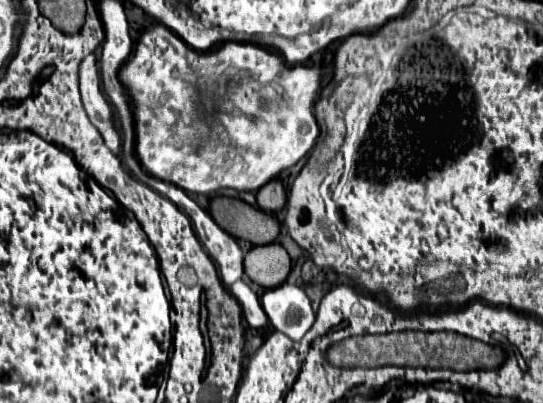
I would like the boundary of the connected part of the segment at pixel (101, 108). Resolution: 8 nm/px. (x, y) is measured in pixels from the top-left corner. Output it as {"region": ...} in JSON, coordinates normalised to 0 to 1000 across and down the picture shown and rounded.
{"region":[[[160,136],[145,161],[145,231],[164,300],[175,310],[175,320],[182,320],[193,360],[215,385],[223,375],[223,340],[208,315],[204,266],[186,226],[175,136]]]}

